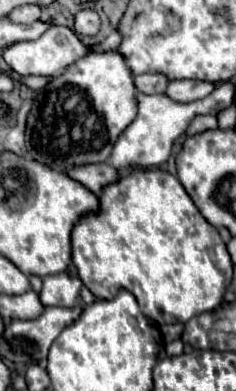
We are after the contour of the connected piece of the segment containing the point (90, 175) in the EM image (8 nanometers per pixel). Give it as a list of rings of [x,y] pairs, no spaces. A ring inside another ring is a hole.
[[[85,164],[85,166],[75,166],[75,168],[69,168],[67,174],[81,182],[83,186],[87,186],[93,194],[101,194],[103,188],[111,182],[117,182],[119,180],[119,172],[109,166],[109,164]]]

